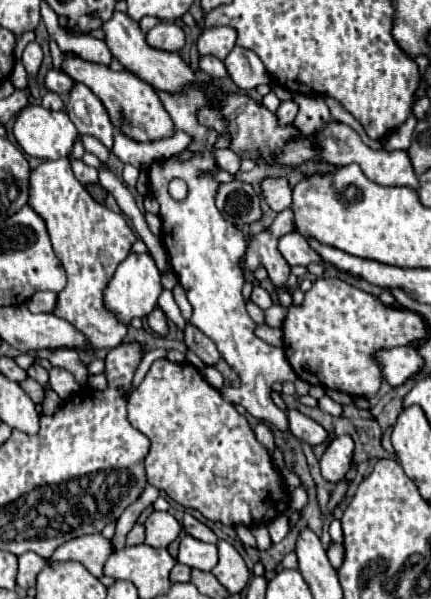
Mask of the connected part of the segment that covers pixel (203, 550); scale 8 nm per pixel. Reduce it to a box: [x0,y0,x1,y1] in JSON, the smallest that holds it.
[177,536,217,572]

